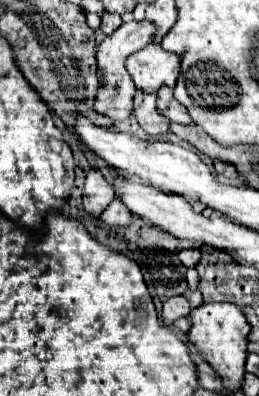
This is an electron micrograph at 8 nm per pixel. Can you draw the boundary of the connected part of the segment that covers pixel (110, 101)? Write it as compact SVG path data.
M127 22L121 24L111 36L105 36L103 42L97 46L97 68L103 74L100 81L100 89L96 96L95 112L111 118L113 122L125 122L133 116L133 96L135 96L135 84L131 82L131 76L125 70L125 60L147 46L153 40L155 26L151 22Z

